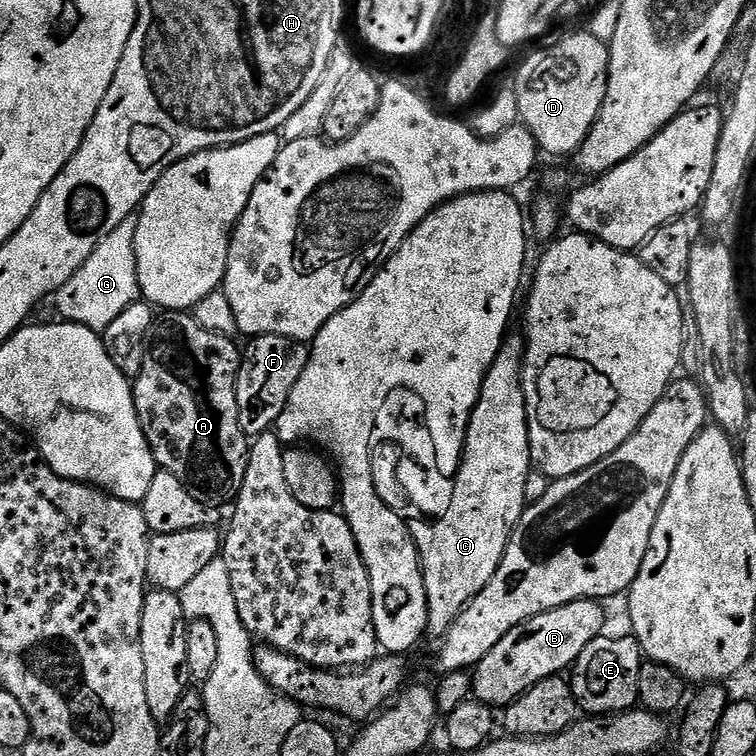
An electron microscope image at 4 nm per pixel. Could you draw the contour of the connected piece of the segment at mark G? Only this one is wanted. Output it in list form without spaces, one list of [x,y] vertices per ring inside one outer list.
[[[138,215],[126,217],[118,227],[82,262],[82,266],[54,293],[55,311],[64,322],[88,327],[102,334],[122,314],[122,310],[141,299],[138,262],[134,250],[134,234],[138,234]]]

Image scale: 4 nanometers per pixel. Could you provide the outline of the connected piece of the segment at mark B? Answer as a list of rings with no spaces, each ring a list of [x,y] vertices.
[[[575,600],[514,626],[514,630],[476,664],[472,672],[473,697],[489,704],[493,710],[503,710],[538,682],[571,669],[582,650],[605,631],[604,612],[600,607],[594,600]]]

